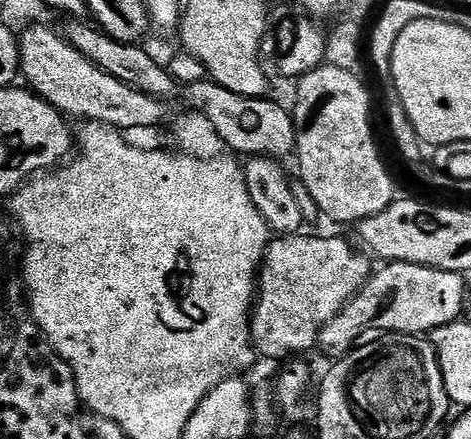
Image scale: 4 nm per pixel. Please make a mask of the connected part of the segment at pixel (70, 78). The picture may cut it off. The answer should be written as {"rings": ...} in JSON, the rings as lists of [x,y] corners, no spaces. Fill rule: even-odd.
{"rings":[[[37,22],[19,35],[21,75],[37,98],[47,101],[66,117],[74,115],[80,121],[106,123],[125,133],[136,127],[157,127],[168,117],[170,104],[166,100],[139,93],[139,89],[131,89],[131,85],[111,77],[72,47],[60,30],[52,31],[44,25]]]}

